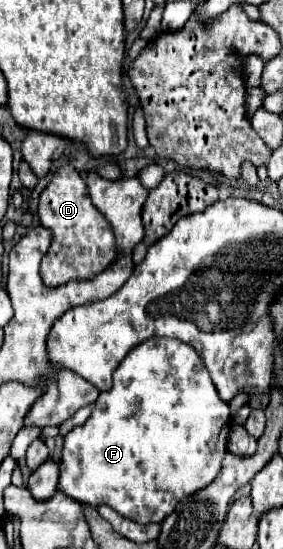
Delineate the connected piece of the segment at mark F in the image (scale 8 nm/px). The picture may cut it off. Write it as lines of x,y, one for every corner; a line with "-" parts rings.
152,337
124,357
114,371
114,387
100,393
90,419
64,437
58,487
80,503
110,505
122,517
146,525
162,523
178,501
194,495
218,477
222,457
226,455
228,431
228,403
218,397
198,353
178,339

